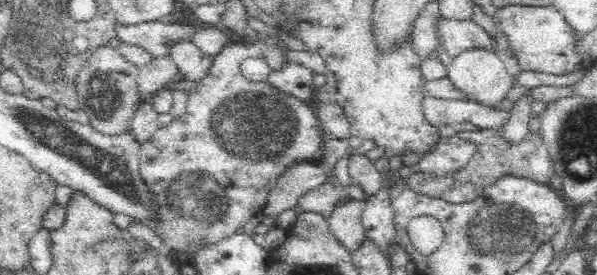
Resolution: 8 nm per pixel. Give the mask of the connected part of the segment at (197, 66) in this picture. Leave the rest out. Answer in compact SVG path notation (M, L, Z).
M176 43L170 58L178 67L179 79L189 84L200 84L215 63L214 56L201 51L193 43Z

